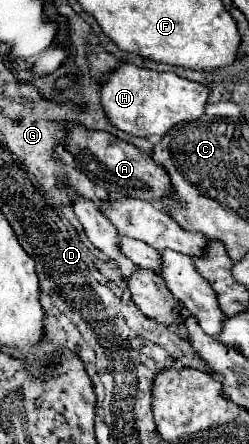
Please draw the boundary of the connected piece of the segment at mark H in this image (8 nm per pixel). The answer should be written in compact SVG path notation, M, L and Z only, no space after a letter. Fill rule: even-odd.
M122 64L110 70L108 78L100 84L100 104L108 122L132 136L164 136L174 124L200 118L206 100L206 86L184 80L174 72L140 70L134 64Z

